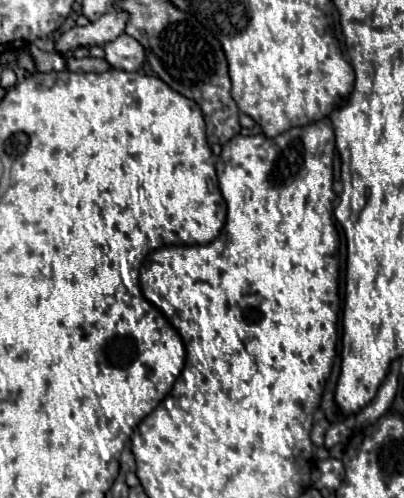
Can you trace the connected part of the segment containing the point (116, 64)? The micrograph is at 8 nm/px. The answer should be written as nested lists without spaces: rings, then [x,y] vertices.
[[[120,34],[116,40],[104,44],[104,52],[106,52],[106,62],[112,68],[126,72],[134,72],[146,62],[144,46],[128,34]]]

